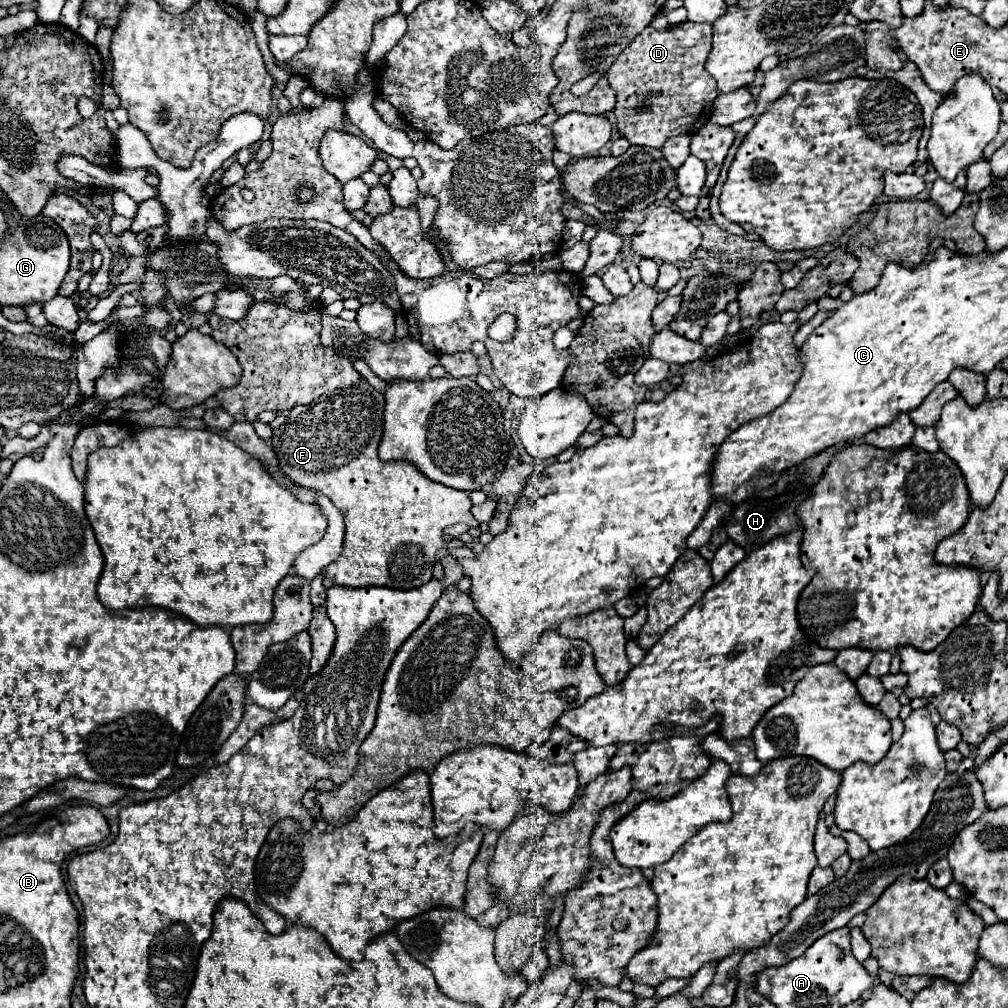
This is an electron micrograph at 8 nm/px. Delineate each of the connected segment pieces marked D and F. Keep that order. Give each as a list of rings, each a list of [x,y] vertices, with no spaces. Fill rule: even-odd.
[[[690,21],[666,29],[648,25],[618,55],[606,73],[616,91],[618,131],[632,145],[662,147],[676,135],[692,135],[708,123],[712,103],[718,97],[716,81],[704,69],[712,43],[712,25],[692,25]]]
[[[364,377],[350,389],[340,389],[316,399],[312,405],[294,407],[286,421],[274,429],[270,445],[276,453],[280,469],[296,485],[310,487],[326,495],[344,515],[344,547],[340,557],[328,565],[324,573],[324,587],[390,587],[390,589],[416,589],[432,579],[432,567],[436,551],[440,549],[440,537],[446,527],[456,523],[470,525],[474,529],[480,523],[470,513],[470,497],[464,491],[448,489],[446,485],[428,481],[414,465],[406,461],[382,463],[378,457],[378,445],[382,437],[382,411],[384,395],[374,389]]]

